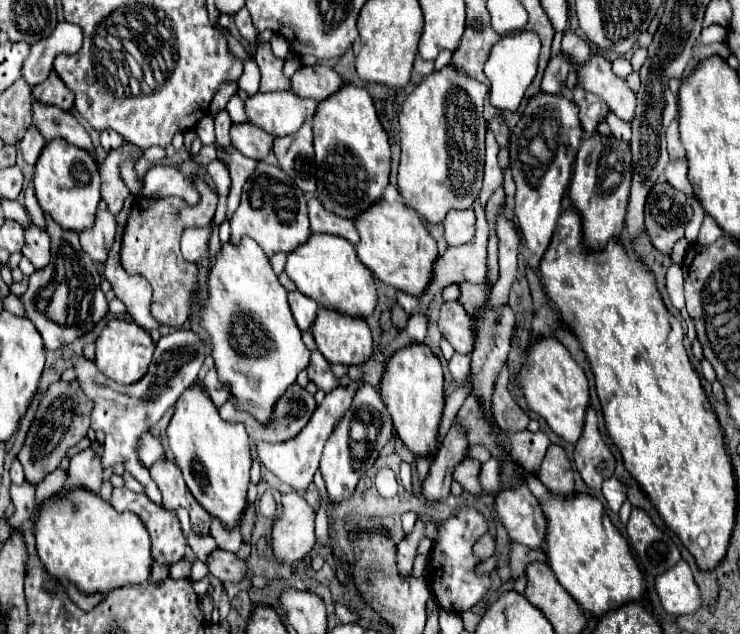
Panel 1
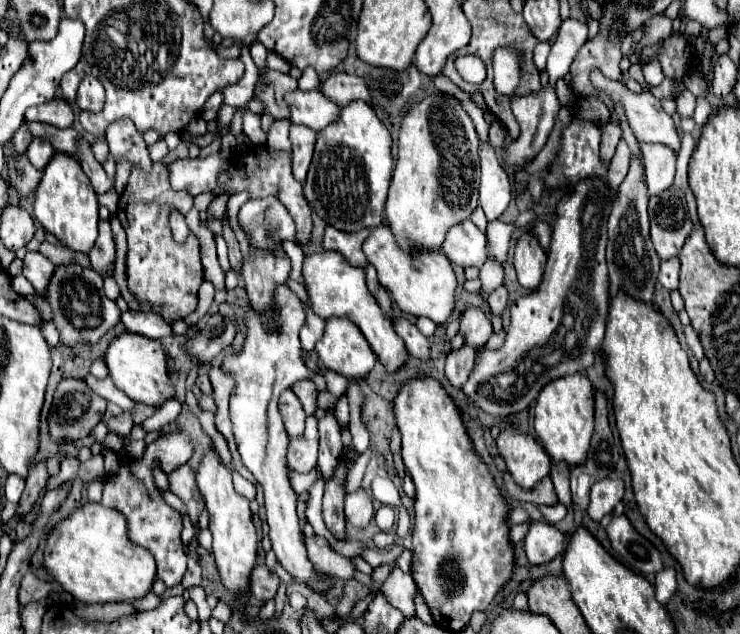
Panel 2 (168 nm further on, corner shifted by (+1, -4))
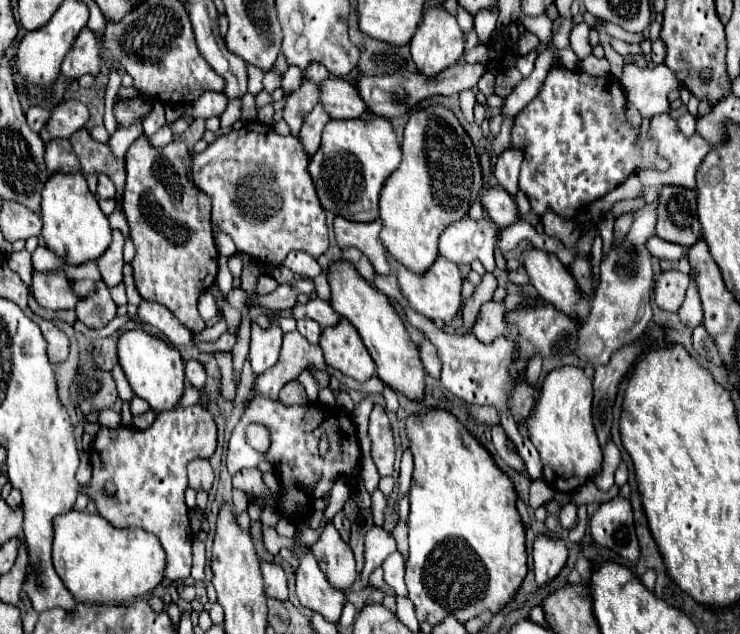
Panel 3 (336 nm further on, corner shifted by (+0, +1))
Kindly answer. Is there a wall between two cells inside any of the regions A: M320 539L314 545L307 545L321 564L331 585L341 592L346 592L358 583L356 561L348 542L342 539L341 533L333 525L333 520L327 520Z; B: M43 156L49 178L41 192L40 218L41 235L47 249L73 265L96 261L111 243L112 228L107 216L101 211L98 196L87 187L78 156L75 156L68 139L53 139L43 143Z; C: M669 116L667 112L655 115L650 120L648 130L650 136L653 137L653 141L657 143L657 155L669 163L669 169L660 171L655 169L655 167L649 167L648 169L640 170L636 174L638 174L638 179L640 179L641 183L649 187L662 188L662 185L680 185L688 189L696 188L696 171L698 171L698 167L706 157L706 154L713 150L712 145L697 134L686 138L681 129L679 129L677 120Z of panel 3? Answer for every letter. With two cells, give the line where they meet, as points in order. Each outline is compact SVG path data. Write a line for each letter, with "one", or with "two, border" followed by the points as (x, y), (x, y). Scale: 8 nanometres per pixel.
A: one
B: two, border (81, 171), (56, 170), (50, 173)
C: one

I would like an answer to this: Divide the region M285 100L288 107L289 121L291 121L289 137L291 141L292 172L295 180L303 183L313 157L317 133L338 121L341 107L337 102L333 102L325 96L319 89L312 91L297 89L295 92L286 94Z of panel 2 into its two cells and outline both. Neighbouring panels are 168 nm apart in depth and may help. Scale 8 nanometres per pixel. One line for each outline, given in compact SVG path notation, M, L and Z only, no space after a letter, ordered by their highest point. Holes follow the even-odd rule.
M319 89L286 94L289 121L293 124L308 126L320 133L324 128L335 124L339 119L341 107Z
M299 124L290 125L289 137L291 141L292 172L295 180L303 183L313 157L313 150L317 142L317 132Z

